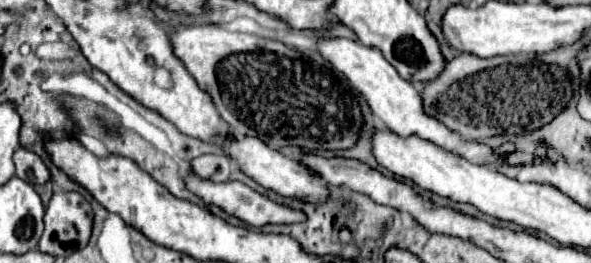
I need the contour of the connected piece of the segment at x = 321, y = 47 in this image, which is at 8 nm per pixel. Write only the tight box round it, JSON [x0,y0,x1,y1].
[315,37,499,165]

